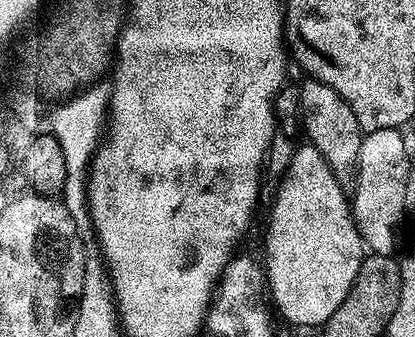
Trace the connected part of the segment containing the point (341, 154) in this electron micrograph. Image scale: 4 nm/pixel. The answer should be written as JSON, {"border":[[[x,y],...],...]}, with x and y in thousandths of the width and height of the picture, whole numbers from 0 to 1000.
{"border":[[[749,231],[735,234],[735,240],[735,249],[723,261],[723,344],[733,353],[733,392],[742,401],[735,404],[740,424],[752,427],[766,445],[766,457],[776,457],[776,469],[786,469],[786,481],[819,555],[831,564],[846,561],[858,543],[865,439],[872,433],[880,395],[867,389],[863,350],[853,350],[853,326],[843,326],[843,315],[834,315],[834,303],[819,288],[814,267],[795,267],[795,255]]]}

